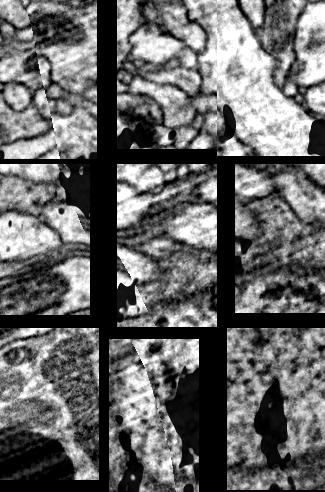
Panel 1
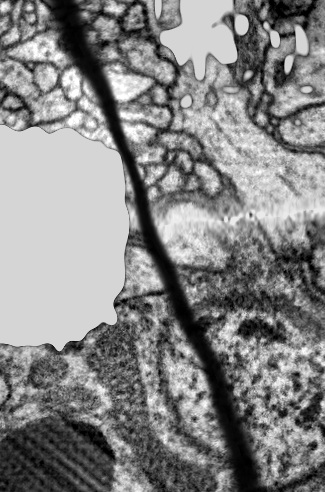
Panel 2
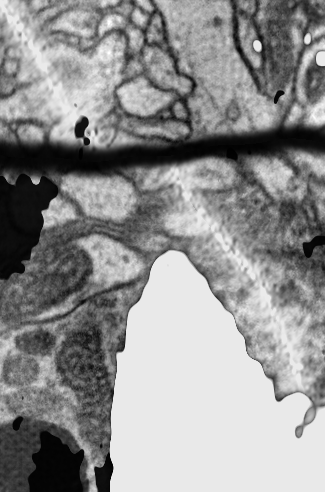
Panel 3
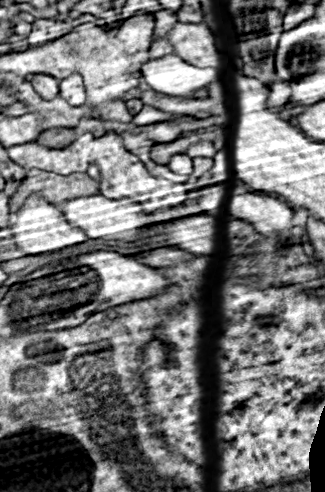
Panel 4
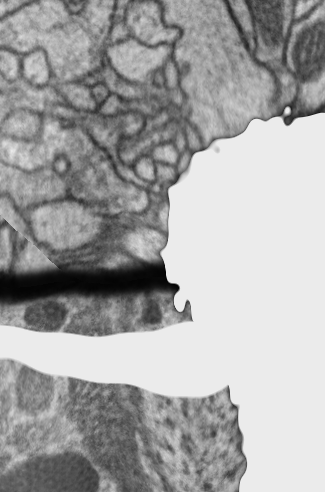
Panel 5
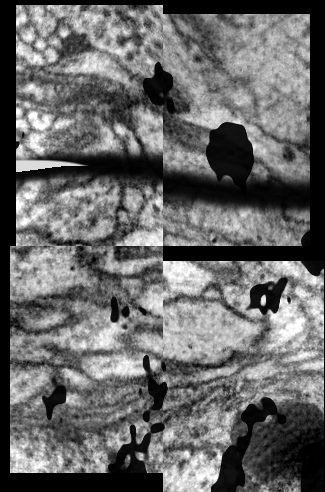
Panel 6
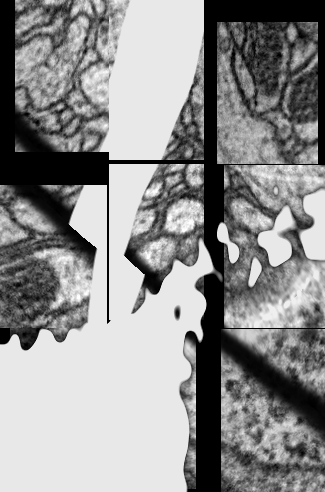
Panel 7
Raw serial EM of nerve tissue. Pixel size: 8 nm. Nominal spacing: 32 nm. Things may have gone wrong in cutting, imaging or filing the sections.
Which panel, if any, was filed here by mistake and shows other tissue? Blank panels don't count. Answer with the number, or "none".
6

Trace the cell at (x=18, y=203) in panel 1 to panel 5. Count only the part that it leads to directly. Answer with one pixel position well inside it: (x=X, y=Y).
(x=25, y=192)

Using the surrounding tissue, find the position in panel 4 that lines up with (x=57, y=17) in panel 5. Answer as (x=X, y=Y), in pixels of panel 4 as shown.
(x=95, y=43)

